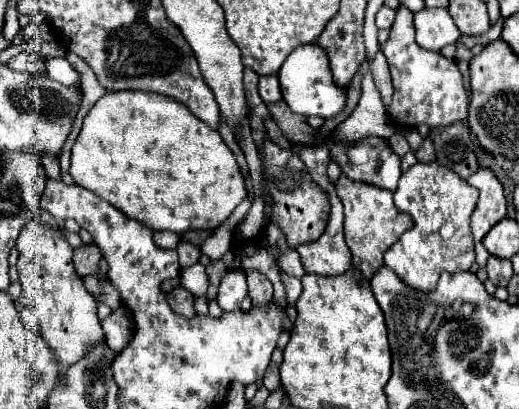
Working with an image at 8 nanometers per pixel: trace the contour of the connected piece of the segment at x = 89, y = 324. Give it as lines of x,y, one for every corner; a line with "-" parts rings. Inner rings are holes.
35,217
21,231
17,239
17,251
19,251
17,261
19,283
23,287
23,295
31,305
31,309
37,309
43,339
47,341
47,345
55,355
59,377
63,377
67,367
81,361
105,337
101,321
97,317
97,301
83,287
83,281
71,263
73,249
65,241
63,229
49,231
43,227
41,219

